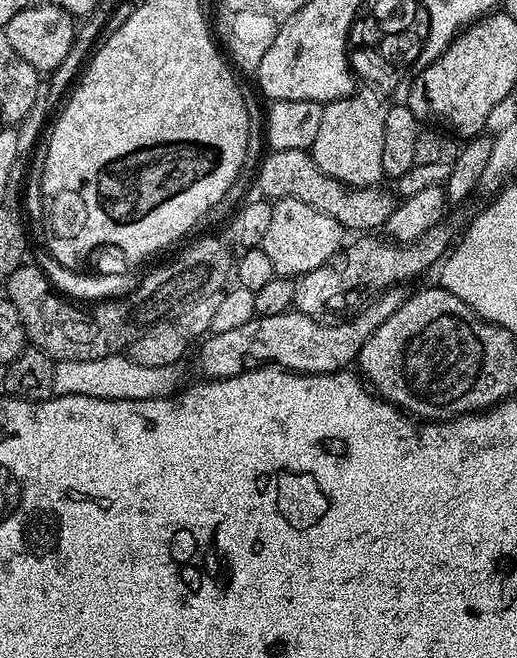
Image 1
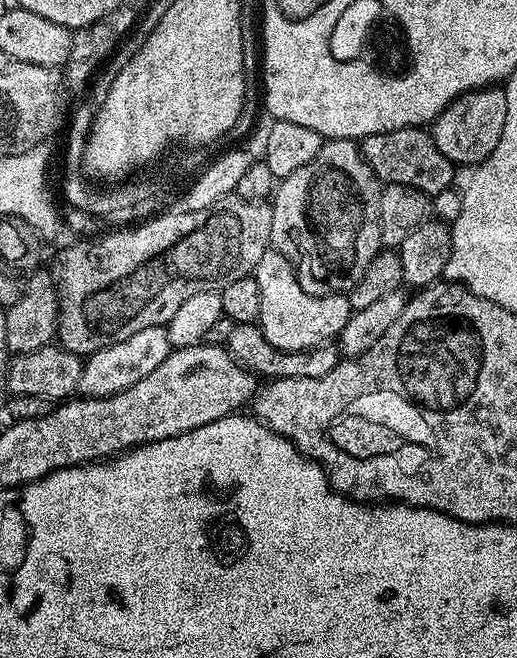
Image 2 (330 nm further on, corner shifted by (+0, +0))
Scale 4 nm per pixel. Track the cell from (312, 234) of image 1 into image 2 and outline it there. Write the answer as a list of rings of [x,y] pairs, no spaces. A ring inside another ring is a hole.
[[[264,252],[253,276],[258,282],[262,299],[258,326],[271,347],[281,352],[302,353],[331,343],[339,337],[342,327],[353,314],[347,295],[312,297],[304,292],[293,263],[281,252]]]

